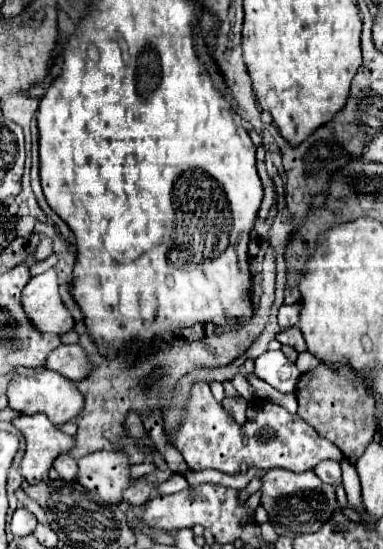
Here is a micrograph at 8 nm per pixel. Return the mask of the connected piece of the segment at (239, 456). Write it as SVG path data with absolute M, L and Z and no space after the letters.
M196 383L192 387L186 419L174 433L174 447L182 453L190 469L218 469L230 475L238 473L242 463L264 471L274 467L290 471L312 471L320 461L330 459L340 463L344 459L342 451L334 443L318 437L318 433L306 425L302 417L296 413L292 415L284 407L270 401L258 407L258 417L244 425L242 435L242 427L224 413L222 405L212 397L212 391L206 383Z

